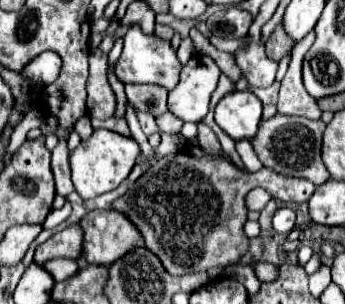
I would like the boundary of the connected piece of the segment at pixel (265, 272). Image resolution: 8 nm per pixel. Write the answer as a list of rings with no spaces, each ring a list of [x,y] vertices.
[[[260,261],[260,263],[256,265],[256,275],[258,275],[260,281],[274,281],[274,279],[276,279],[276,273],[278,273],[278,267],[272,265],[272,263]]]

